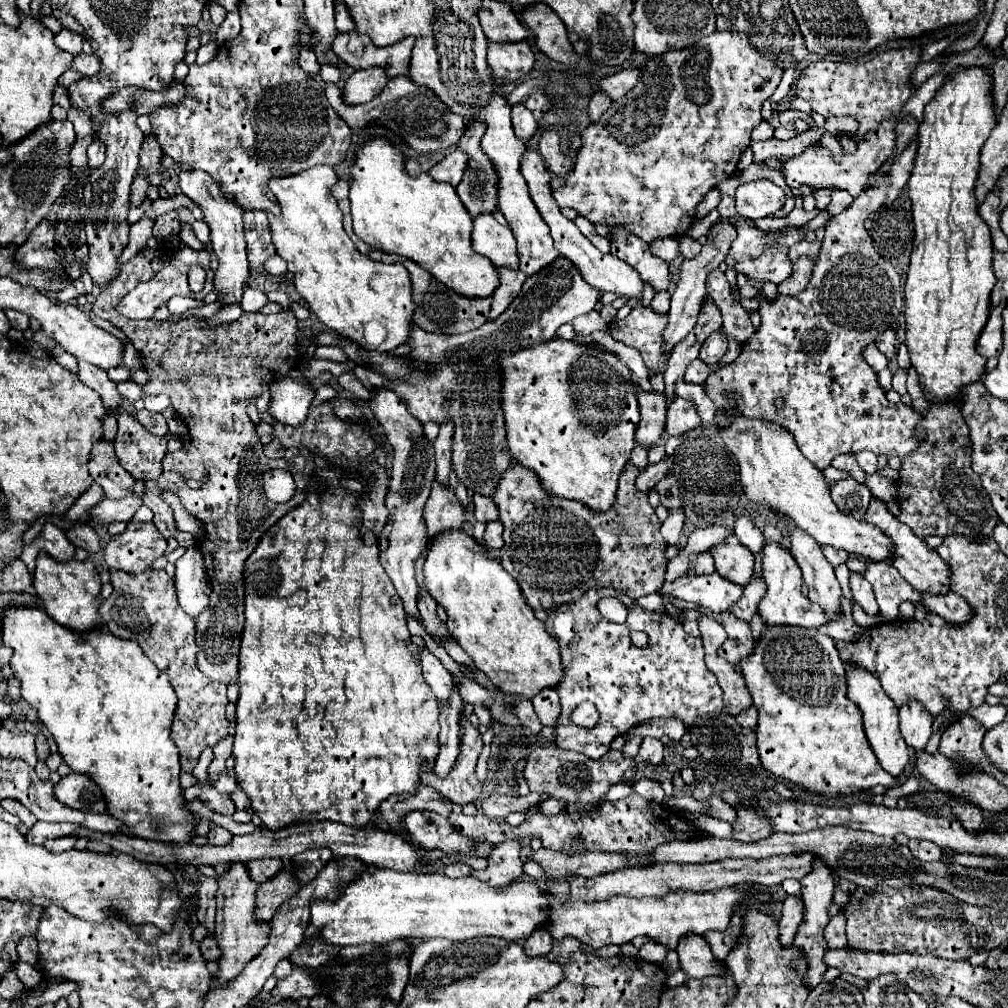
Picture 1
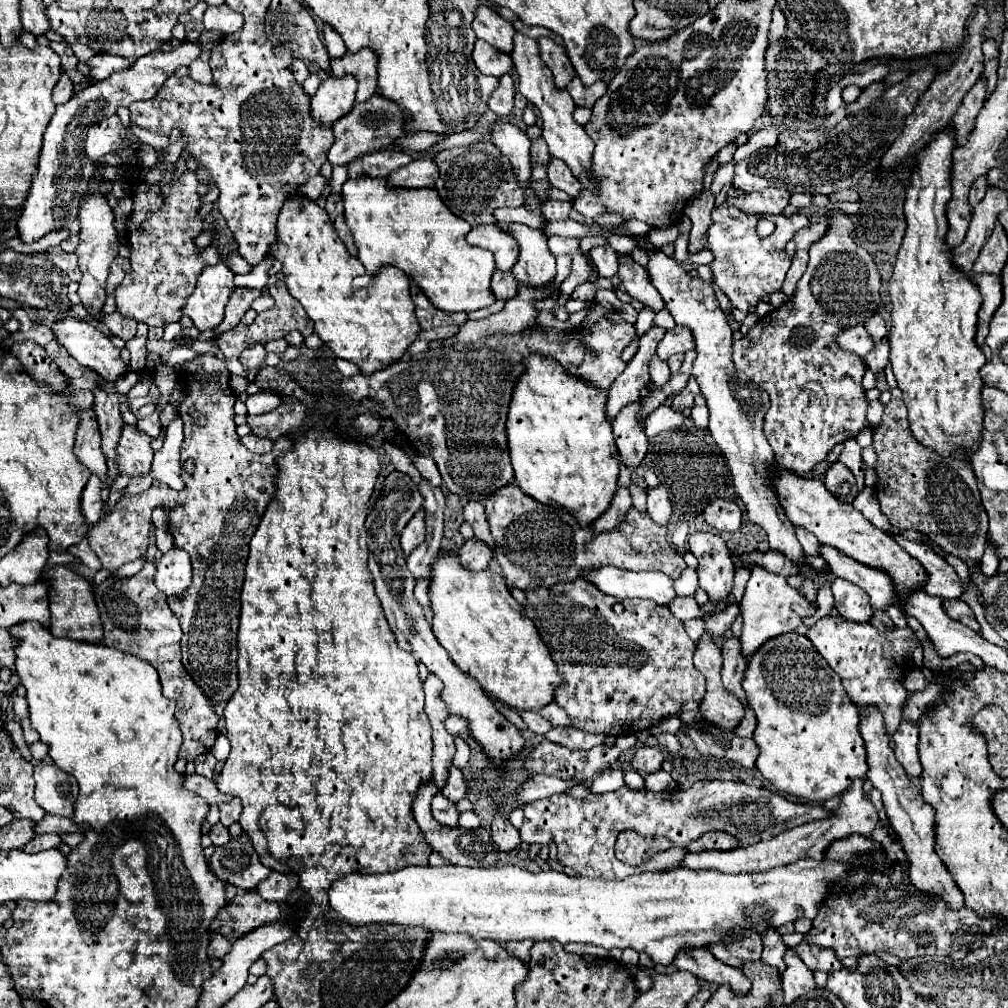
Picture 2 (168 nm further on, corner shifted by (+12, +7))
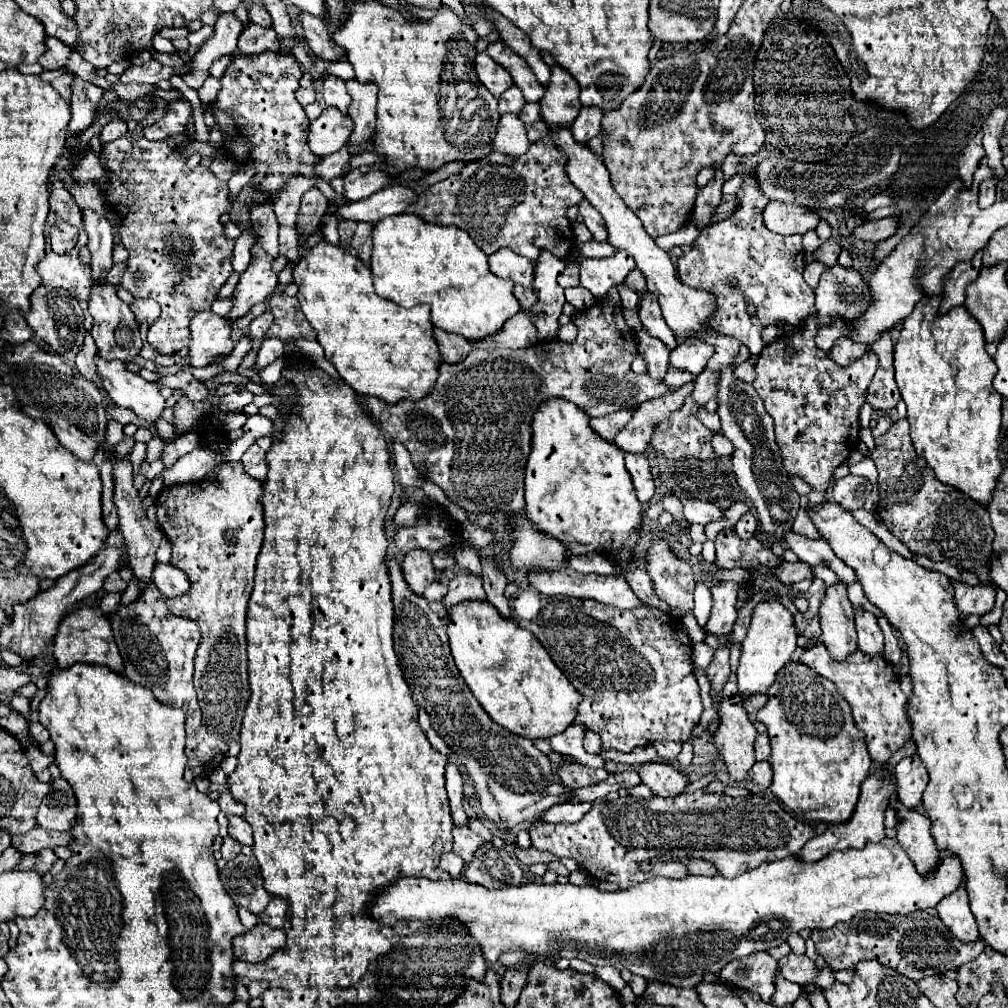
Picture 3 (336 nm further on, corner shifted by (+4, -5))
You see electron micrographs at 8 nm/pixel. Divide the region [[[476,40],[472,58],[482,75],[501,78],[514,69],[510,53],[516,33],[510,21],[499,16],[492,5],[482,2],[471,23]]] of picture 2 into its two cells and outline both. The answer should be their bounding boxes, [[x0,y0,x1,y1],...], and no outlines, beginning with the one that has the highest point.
[[471,2,516,54],[472,39,514,78]]

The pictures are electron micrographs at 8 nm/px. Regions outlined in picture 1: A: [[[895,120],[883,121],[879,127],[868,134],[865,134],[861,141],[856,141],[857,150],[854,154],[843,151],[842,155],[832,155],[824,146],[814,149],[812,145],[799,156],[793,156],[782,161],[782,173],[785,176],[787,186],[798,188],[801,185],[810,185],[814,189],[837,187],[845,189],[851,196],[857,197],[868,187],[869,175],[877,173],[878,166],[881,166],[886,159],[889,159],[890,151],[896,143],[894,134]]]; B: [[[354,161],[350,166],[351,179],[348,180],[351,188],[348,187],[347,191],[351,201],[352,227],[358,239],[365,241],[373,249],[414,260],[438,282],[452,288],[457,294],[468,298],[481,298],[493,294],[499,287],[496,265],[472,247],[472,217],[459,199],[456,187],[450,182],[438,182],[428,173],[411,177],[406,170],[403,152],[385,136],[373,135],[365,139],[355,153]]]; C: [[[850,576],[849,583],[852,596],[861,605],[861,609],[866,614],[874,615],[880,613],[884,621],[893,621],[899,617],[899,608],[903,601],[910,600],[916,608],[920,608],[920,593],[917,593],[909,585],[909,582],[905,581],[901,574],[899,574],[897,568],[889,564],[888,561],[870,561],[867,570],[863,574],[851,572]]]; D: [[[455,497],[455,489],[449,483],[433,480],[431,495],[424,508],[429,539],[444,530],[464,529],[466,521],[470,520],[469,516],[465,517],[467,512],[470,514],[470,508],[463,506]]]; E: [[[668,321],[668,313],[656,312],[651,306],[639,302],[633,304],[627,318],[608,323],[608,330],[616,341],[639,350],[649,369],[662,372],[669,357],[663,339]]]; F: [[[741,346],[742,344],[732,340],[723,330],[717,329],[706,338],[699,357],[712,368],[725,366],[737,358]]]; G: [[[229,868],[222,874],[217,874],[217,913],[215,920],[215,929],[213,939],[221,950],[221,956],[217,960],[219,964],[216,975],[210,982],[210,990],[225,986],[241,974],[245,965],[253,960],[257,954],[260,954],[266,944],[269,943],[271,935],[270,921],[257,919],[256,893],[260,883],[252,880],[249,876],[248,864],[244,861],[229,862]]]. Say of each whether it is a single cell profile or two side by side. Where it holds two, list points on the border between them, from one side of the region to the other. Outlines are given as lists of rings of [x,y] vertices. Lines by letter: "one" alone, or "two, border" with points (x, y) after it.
A: one
B: one
C: two, border (863, 574), (872, 588), (880, 612)
D: one
E: one
F: two, border (728, 337), (726, 352), (720, 358), (717, 366)
G: one

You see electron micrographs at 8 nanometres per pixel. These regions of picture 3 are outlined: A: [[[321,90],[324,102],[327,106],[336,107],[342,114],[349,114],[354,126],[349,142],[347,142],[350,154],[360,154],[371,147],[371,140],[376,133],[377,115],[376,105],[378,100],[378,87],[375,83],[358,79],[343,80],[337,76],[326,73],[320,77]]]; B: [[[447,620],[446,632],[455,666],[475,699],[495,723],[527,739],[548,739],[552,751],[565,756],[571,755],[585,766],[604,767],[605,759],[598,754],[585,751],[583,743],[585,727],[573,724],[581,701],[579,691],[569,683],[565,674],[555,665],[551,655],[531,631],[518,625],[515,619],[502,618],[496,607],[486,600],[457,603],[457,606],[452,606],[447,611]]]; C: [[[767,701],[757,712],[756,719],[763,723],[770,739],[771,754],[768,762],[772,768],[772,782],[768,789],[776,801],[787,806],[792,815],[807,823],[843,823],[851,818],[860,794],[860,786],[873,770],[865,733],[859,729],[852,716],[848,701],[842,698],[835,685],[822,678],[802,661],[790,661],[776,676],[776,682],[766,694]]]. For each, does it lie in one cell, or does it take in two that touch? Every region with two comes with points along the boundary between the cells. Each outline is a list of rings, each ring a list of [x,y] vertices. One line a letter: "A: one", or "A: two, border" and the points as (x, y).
A: two, border (346, 80), (345, 87), (350, 97), (347, 108), (348, 113)
B: two, border (572, 724), (563, 731), (547, 738)
C: one

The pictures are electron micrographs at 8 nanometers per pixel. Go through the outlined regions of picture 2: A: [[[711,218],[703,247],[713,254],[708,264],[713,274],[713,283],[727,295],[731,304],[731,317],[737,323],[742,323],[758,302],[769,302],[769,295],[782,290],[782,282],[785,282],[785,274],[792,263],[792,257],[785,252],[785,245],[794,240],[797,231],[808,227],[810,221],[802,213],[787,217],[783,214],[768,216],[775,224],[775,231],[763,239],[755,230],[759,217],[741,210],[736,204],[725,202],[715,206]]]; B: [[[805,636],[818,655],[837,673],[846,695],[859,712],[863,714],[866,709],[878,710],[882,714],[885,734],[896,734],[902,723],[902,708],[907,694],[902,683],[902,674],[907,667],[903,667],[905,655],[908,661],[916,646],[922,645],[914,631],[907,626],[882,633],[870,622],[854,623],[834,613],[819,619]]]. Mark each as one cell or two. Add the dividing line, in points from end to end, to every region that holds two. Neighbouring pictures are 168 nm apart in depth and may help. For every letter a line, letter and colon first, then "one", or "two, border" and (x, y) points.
A: one
B: one

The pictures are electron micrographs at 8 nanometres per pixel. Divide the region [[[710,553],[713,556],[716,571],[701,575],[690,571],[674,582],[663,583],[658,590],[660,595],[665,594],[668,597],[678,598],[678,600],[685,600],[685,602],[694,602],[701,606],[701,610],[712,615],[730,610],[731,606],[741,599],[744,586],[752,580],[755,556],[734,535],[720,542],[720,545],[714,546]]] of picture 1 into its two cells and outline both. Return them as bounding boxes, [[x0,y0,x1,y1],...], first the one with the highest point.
[[710,536,755,586],[658,571,743,615]]

